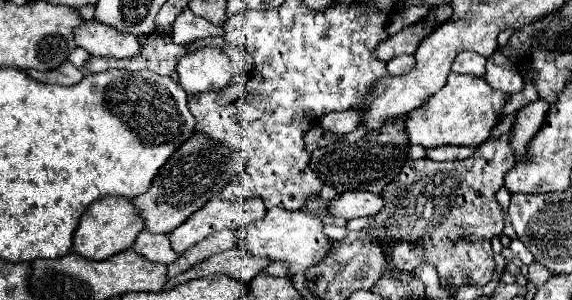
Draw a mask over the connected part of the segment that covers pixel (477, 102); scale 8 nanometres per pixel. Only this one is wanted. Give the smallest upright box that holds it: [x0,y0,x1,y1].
[406,73,510,149]

